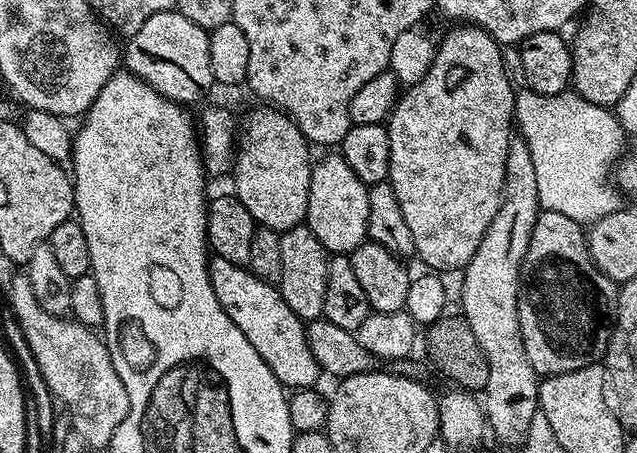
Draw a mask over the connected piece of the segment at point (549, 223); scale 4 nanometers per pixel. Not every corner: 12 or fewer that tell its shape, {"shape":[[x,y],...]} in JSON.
{"shape":[[540,209],[519,273],[540,376],[594,366],[619,286],[583,224]]}

